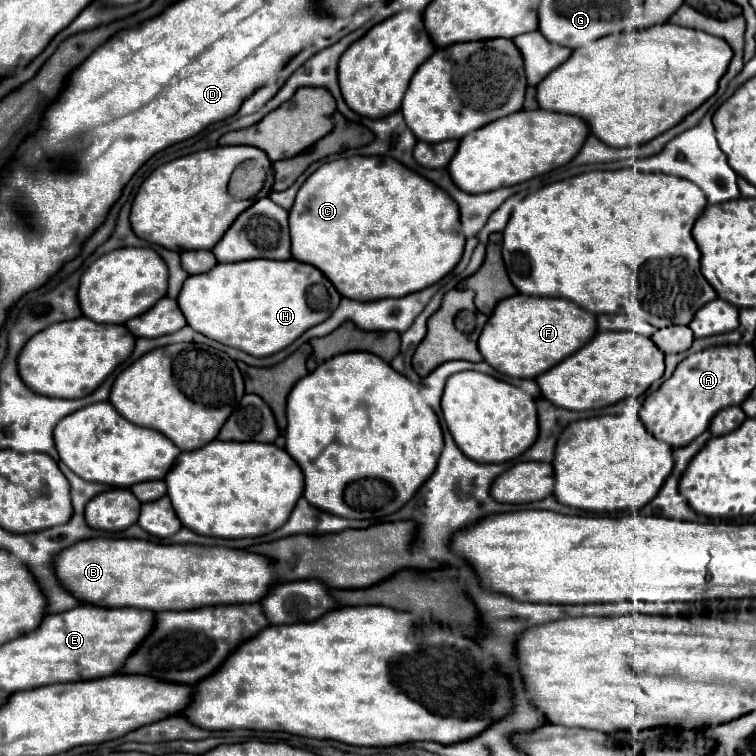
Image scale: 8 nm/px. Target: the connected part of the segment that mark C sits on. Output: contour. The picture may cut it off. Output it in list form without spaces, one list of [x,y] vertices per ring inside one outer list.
[[[354,155],[320,165],[304,181],[290,209],[290,237],[296,261],[318,267],[342,297],[360,301],[400,297],[440,281],[458,265],[466,241],[456,201],[444,189],[392,157],[374,155]]]

